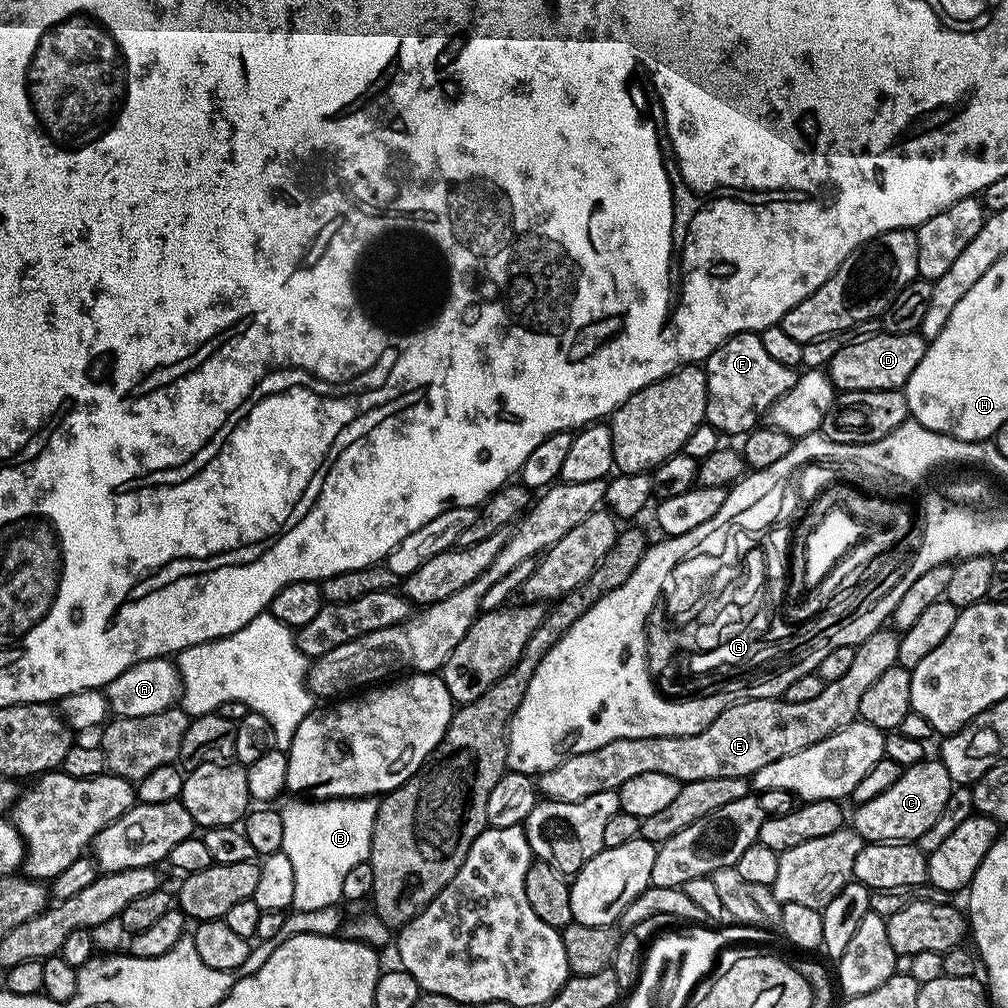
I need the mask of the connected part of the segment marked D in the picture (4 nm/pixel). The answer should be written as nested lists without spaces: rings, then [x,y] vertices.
[[[883,330],[877,336],[856,340],[845,348],[840,348],[826,365],[828,380],[837,393],[869,392],[870,390],[900,390],[914,374],[914,366],[922,362],[926,341],[919,332],[910,334],[890,334]]]

